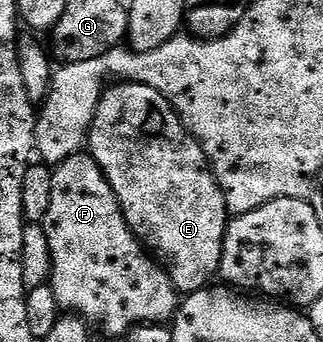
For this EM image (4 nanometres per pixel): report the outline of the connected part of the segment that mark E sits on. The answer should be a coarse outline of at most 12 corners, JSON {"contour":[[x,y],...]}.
{"contour":[[149,86],[100,96],[88,153],[177,291],[220,271],[230,212]]}

